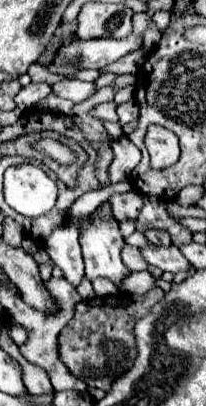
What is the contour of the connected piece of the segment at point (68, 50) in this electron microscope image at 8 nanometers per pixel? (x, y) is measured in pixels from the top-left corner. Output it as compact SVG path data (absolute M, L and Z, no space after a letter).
M128 36L122 40L114 38L98 38L98 40L80 40L72 38L68 44L62 44L54 54L54 64L60 66L76 66L78 70L94 68L100 70L118 58L126 56L132 50L138 50L142 40L136 36Z

